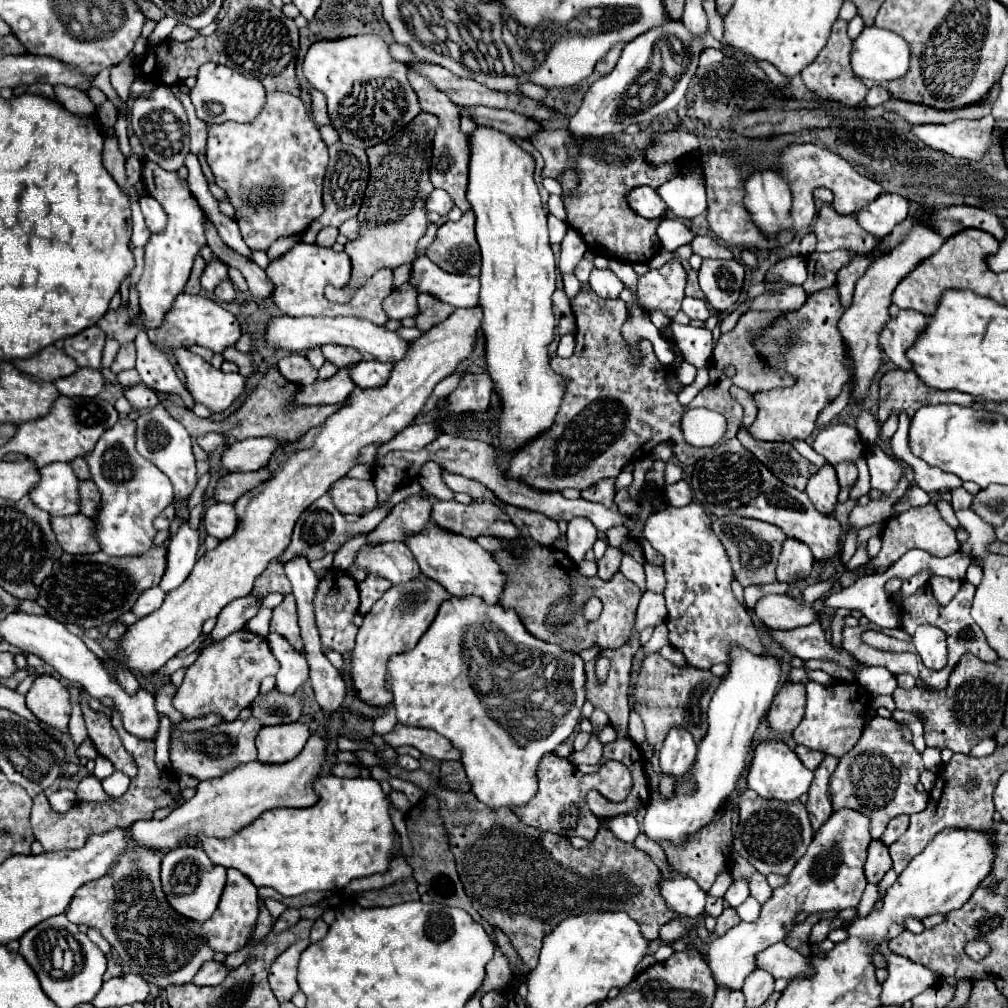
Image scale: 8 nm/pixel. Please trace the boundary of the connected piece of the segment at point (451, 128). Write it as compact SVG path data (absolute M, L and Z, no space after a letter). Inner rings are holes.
M409 68L409 82L419 99L421 110L427 114L433 114L439 118L439 128L435 130L435 138L433 138L433 158L431 158L431 184L435 188L441 188L445 192L449 192L449 196L453 198L455 206L461 212L467 212L471 206L465 198L465 190L467 190L467 160L469 160L469 144L467 144L467 136L465 132L459 130L459 106L455 104L443 94L443 92L435 88L435 84L431 84L431 80L427 80L427 76L419 76L419 72Z

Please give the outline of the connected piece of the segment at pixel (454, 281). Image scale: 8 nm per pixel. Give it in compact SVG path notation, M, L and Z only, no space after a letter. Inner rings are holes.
M421 256L415 260L409 282L417 286L419 292L429 292L431 296L455 308L471 308L479 300L479 280L477 278L443 272L427 256Z

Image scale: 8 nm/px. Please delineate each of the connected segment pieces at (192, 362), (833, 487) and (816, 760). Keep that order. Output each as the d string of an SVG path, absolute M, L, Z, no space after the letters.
M175 348L175 358L187 376L187 388L195 402L205 404L211 412L227 410L245 390L245 378L241 374L215 370L187 348Z
M833 466L819 468L819 472L809 478L809 484L807 484L805 492L807 492L811 504L815 506L817 512L821 512L823 516L833 516L839 494L835 468Z
M797 746L797 748L795 748L795 754L801 758L801 762L803 762L809 770L815 770L815 768L821 764L821 760L825 758L823 752L817 752L817 750L811 750L811 748L805 748L805 746Z

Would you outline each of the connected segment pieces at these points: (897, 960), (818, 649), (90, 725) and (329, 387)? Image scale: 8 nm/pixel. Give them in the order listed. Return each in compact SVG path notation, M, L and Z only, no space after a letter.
M893 924L885 941L879 946L879 950L887 956L887 964L889 964L889 976L881 984L881 988L883 988L881 1002L885 1006L903 1004L905 1000L911 1000L913 996L925 992L927 988L931 988L931 984L935 984L935 974L927 966L901 958L888 949L890 940L903 931L903 927Z
M815 620L811 626L803 626L803 628L795 628L795 630L769 630L769 636L781 648L785 648L789 654L793 654L805 662L811 658L821 658L821 660L835 660L845 668L859 664L855 660L855 656L851 656L845 650L835 650L827 642L819 620Z
M83 692L79 696L79 702L81 702L81 712L83 712L83 718L85 718L85 726L87 726L89 738L93 740L97 752L101 756L105 756L107 760L111 760L117 770L125 772L129 778L135 778L135 774L137 774L135 760L123 748L117 730L111 726L111 720L103 712L91 710Z
M349 368L337 370L335 376L329 380L317 380L309 386L305 386L297 396L295 402L309 406L309 404L341 404L351 396L355 390L355 382L351 380Z

